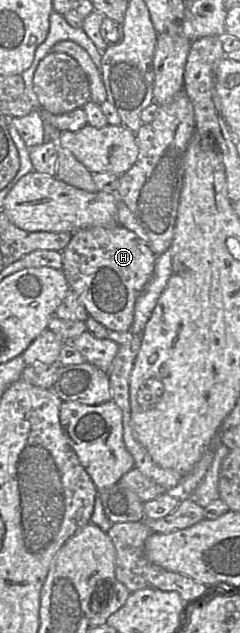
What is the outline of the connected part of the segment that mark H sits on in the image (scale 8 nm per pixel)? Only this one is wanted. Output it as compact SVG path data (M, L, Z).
M89 227L72 233L71 240L62 251L63 268L69 287L96 321L106 328L126 332L132 326L134 306L138 295L143 291L154 272L157 256L135 233L122 227Z

